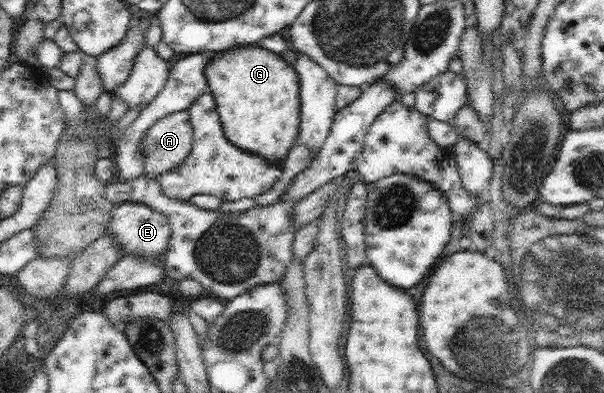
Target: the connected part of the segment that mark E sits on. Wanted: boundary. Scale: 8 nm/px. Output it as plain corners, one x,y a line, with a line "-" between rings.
128,200
117,204
110,218
106,234
112,235
112,239
120,245
124,255
134,253
136,256
156,257
167,251
171,227
164,213
154,210
147,204

